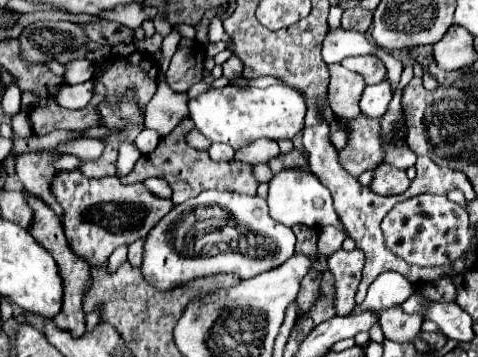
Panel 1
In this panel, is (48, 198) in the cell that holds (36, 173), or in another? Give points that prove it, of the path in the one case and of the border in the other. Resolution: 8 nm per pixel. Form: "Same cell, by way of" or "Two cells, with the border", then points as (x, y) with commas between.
Same cell, by way of (43, 185)

